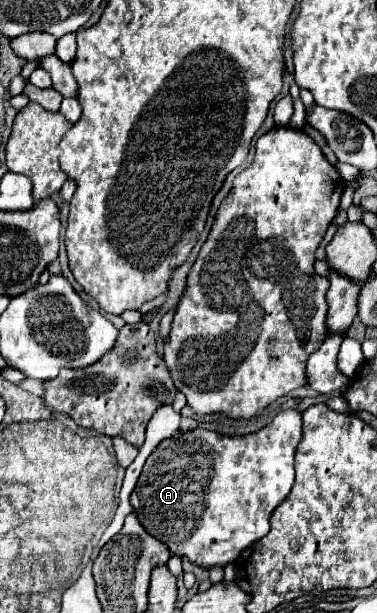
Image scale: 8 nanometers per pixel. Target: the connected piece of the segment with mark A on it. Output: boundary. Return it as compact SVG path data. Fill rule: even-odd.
M293 408L279 412L271 424L245 436L223 436L205 428L195 428L163 440L147 458L131 494L131 506L139 522L153 538L161 540L171 554L185 556L197 566L211 568L233 562L245 548L269 532L271 512L285 500L293 486L293 460L297 444L301 442L301 424L301 412Z

